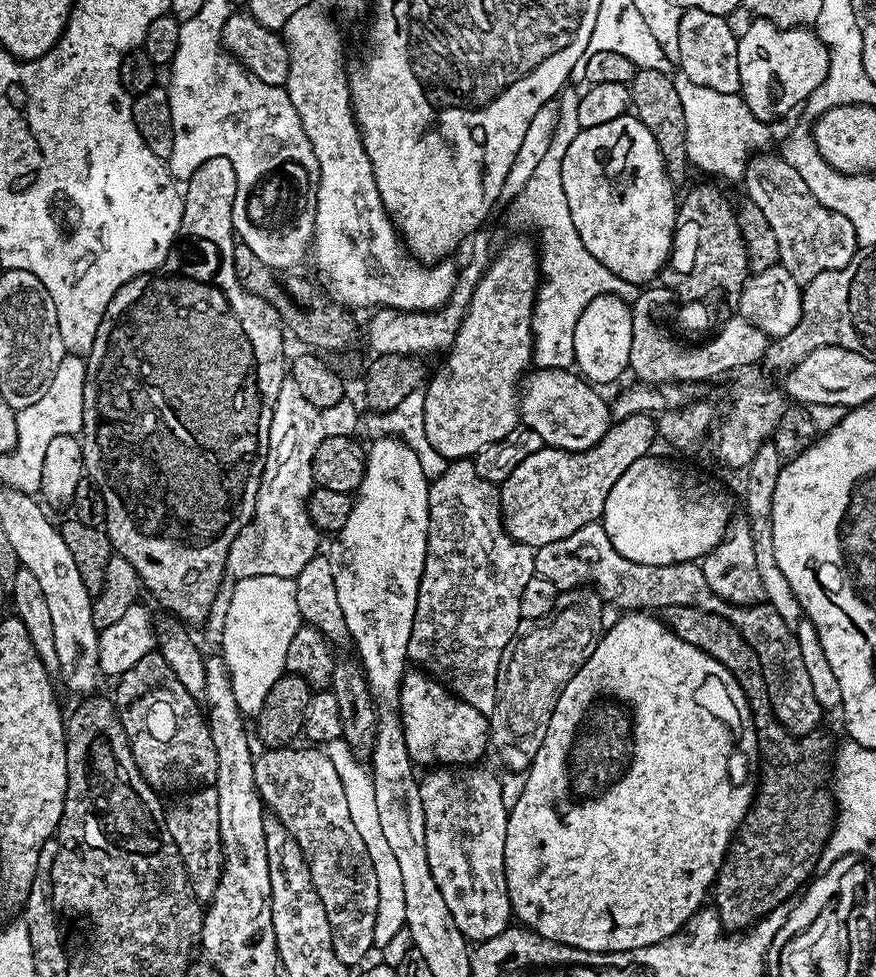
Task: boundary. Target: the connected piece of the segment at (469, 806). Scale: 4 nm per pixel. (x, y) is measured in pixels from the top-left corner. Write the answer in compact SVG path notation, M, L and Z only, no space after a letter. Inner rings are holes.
M436 766L423 773L420 780L420 793L422 794L422 810L426 814L426 858L430 858L430 874L434 874L434 882L438 882L438 890L442 890L442 899L446 901L446 907L454 917L454 926L462 930L464 939L469 942L487 942L490 938L498 938L506 931L514 920L510 894L506 886L506 870L504 869L504 851L506 850L506 826L508 825L509 809L502 798L501 777L494 774L484 766Z

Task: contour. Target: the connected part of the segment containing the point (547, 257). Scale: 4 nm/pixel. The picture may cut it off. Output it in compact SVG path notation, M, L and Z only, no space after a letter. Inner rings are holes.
M561 91L558 97L560 121L554 130L553 141L547 153L539 160L534 174L526 181L520 194L511 201L512 216L520 224L533 228L540 235L538 239L538 267L540 283L536 286L536 305L532 311L532 358L536 368L567 368L575 365L574 330L586 306L600 295L614 294L624 301L631 301L637 295L637 285L618 278L578 238L574 230L574 218L570 218L570 206L566 203L566 190L562 190L562 158L570 142L578 135L577 93Z

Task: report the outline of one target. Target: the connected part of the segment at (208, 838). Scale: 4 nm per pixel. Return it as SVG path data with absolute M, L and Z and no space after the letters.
M212 786L195 789L167 809L165 820L170 836L178 846L179 856L187 870L192 893L202 904L209 903L219 884L224 868L224 848L219 834L218 796Z

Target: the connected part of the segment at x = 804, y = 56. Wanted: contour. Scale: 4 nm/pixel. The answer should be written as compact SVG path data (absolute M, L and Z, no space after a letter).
M759 18L751 21L745 32L738 36L738 74L740 75L740 91L746 106L754 118L765 122L775 122L779 116L792 112L807 101L808 95L822 84L828 73L828 48L821 42L815 31L808 26L797 26L778 30L769 20Z

